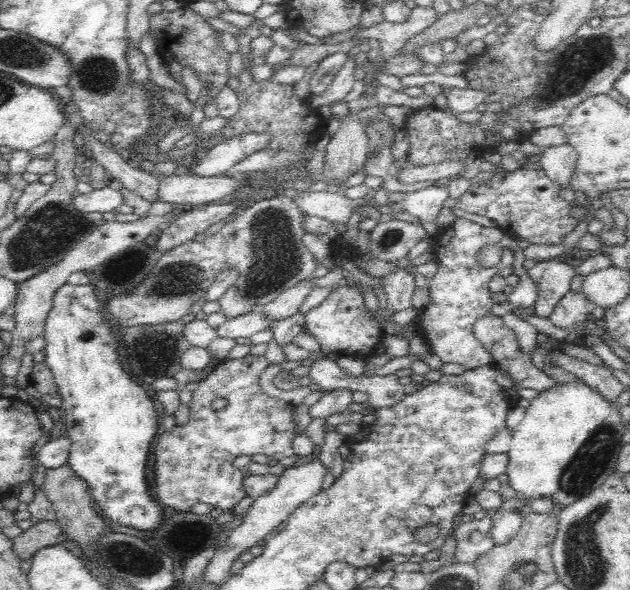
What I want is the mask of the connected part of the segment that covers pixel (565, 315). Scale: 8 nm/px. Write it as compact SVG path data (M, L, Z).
M582 290L570 291L558 301L549 319L556 327L574 329L577 323L584 321L591 313L591 308L590 298Z

